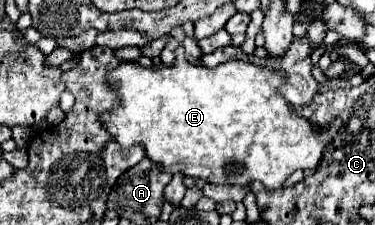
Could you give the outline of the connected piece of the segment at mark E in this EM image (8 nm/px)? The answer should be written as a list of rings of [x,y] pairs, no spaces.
[[[178,59],[172,67],[164,67],[164,65],[158,65],[158,67],[142,67],[138,63],[120,63],[116,69],[112,69],[106,77],[106,83],[110,89],[116,89],[118,97],[120,97],[120,103],[116,107],[112,107],[108,113],[100,115],[100,123],[106,125],[108,133],[122,145],[122,147],[132,147],[132,145],[140,145],[146,153],[146,157],[150,161],[154,161],[160,171],[170,171],[170,173],[182,173],[184,177],[194,177],[194,179],[204,179],[208,183],[216,183],[216,185],[248,185],[250,181],[260,181],[266,189],[278,189],[282,187],[282,183],[294,173],[294,171],[304,171],[304,169],[316,169],[320,159],[322,159],[322,153],[328,145],[328,141],[334,137],[336,133],[336,127],[340,125],[340,119],[336,119],[332,123],[330,129],[326,131],[318,131],[312,123],[304,121],[304,117],[298,117],[290,111],[290,105],[286,99],[282,99],[278,95],[278,87],[282,85],[284,77],[280,77],[280,73],[274,73],[274,71],[266,71],[262,67],[256,67],[248,61],[228,61],[224,65],[218,65],[214,69],[208,69],[208,67],[202,67],[202,65],[192,65],[188,63],[186,59]]]

